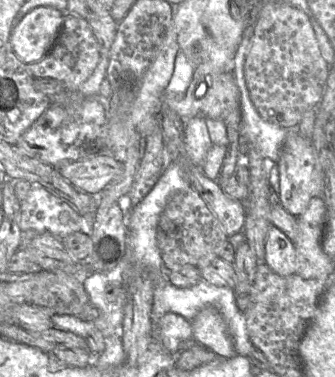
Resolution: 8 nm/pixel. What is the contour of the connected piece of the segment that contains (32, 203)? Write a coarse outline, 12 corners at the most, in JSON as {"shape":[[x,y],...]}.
{"shape":[[42,186],[20,201],[19,228],[63,239],[90,237],[93,216],[78,214]]}

